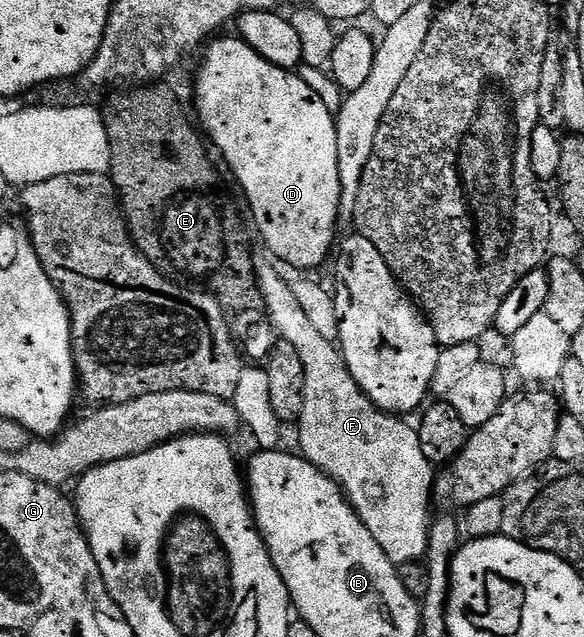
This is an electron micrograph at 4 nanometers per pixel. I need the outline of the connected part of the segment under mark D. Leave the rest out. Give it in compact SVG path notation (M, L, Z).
M237 36L222 37L215 37L205 47L206 55L202 58L198 79L194 82L197 121L212 146L214 141L213 149L222 153L227 168L234 173L233 181L238 181L239 188L246 193L244 202L249 217L253 225L258 225L266 241L265 249L279 263L287 262L298 270L310 270L320 265L329 254L331 257L335 245L334 226L339 225L342 189L340 168L336 168L335 115L329 110L328 102L318 96L297 73L276 68Z

